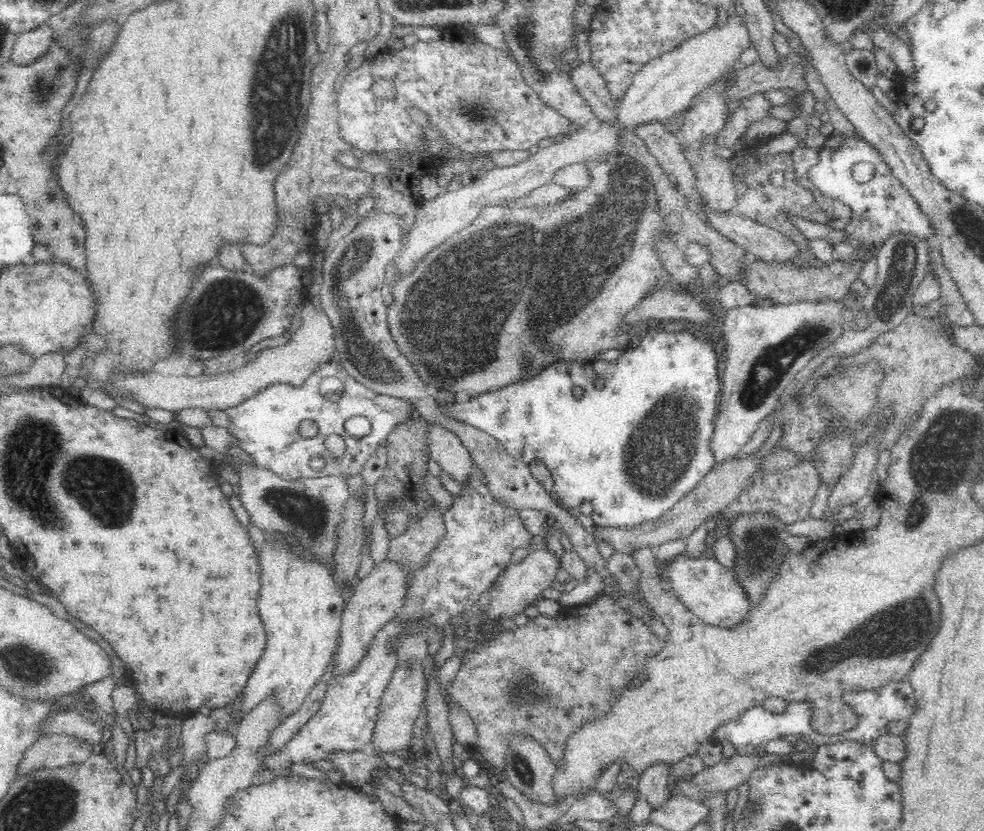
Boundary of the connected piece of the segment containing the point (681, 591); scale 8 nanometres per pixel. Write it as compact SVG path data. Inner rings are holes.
M680 554L676 560L660 564L657 569L661 579L670 583L680 602L703 622L722 628L734 628L748 618L752 606L744 587L736 580L732 570L716 559L690 558L687 554Z

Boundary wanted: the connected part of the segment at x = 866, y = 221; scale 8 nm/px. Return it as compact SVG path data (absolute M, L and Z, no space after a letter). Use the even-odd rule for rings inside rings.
M842 136L844 139L844 144L840 148L821 147L820 152L818 152L819 161L816 166L808 172L808 179L814 184L817 190L824 193L824 197L828 200L840 200L843 204L846 204L851 210L851 222L844 228L846 236L848 239L845 242L836 244L833 247L833 257L834 261L838 262L848 262L848 260L862 260L862 258L867 258L867 262L873 256L877 257L878 252L880 252L880 247L883 245L883 242L890 238L890 236L896 236L896 234L914 234L921 239L930 239L934 240L934 229L928 221L928 217L920 211L920 207L916 205L916 202L913 201L910 193L904 189L901 185L901 182L893 175L893 172L890 170L887 162L884 162L884 159L881 157L881 154L873 148L873 146L863 140L860 140L856 137L847 137ZM856 162L870 162L874 165L874 174L870 180L867 182L857 182L852 176L852 166Z

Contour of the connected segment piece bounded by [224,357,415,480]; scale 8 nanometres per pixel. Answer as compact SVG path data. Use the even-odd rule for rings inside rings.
M337 357L326 364L320 364L316 372L312 372L308 376L308 380L300 386L294 388L291 384L270 384L266 390L256 392L252 398L248 398L246 402L234 406L234 408L226 408L224 412L229 419L228 431L240 441L240 447L248 451L252 455L254 464L258 467L265 467L274 474L281 476L286 480L298 480L303 478L316 478L321 476L344 475L351 477L360 474L364 469L367 458L376 452L376 448L382 440L387 440L387 436L402 422L412 418L411 414L415 408L412 403L407 400L378 394L369 387L360 384L355 378L352 378L346 372L346 369L339 363ZM325 376L335 376L342 380L344 389L341 397L337 401L327 400L320 395L320 383ZM353 416L366 416L370 420L371 432L364 438L352 438L348 436L344 428L344 422L350 420ZM303 420L311 420L316 422L319 431L314 437L304 437L298 432L298 426ZM330 434L339 434L346 444L345 451L340 459L337 459L332 453L326 449L324 442Z

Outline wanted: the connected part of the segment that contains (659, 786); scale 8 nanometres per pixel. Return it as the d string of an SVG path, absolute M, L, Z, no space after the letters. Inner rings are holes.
M670 763L652 764L639 774L636 790L651 805L653 811L662 809L670 798L672 781L669 766Z

